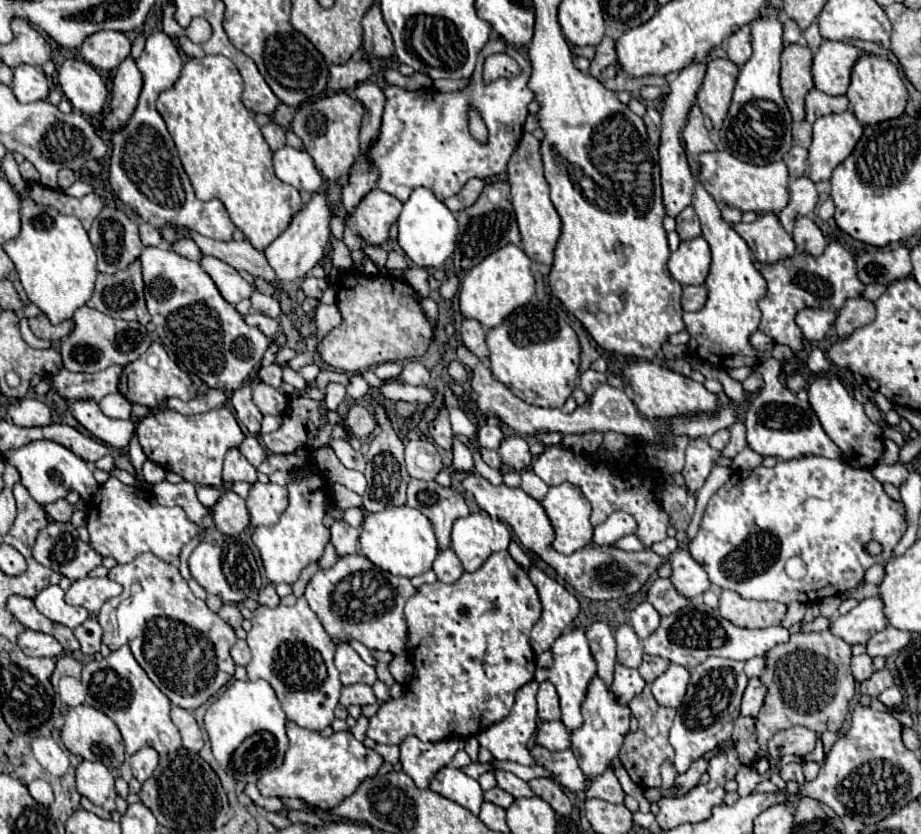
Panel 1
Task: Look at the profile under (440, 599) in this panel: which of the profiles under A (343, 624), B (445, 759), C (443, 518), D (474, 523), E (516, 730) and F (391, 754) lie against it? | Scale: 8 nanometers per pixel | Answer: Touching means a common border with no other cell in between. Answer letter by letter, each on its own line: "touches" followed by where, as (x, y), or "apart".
A: touches (406, 622)
B: touches (429, 741)
C: apart
D: touches (486, 560)
E: touches (510, 710)
F: touches (388, 744)

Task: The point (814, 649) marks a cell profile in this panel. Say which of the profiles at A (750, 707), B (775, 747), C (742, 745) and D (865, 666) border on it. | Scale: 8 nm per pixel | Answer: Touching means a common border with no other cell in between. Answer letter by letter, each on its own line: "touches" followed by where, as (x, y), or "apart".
A: touches (764, 696)
B: touches (788, 728)
C: touches (756, 741)
D: touches (851, 670)

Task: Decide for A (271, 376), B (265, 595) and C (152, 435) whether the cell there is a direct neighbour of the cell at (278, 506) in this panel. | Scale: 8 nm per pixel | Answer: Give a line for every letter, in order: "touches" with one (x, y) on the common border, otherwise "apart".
A: apart
B: apart
C: apart

